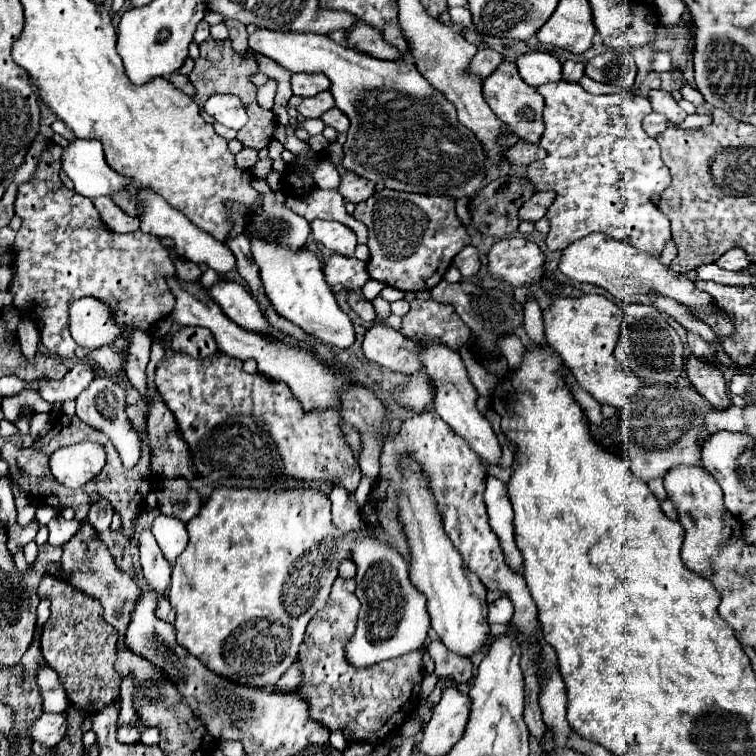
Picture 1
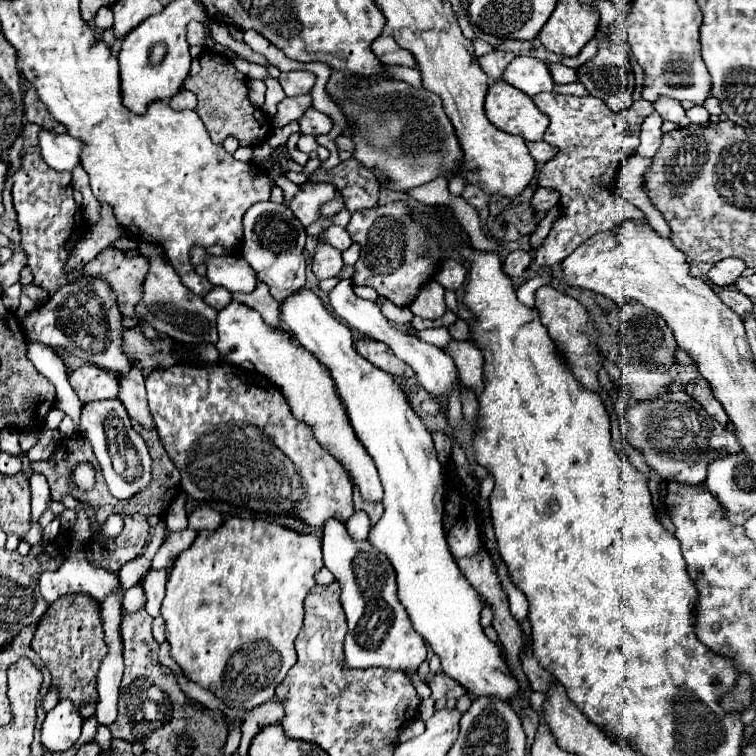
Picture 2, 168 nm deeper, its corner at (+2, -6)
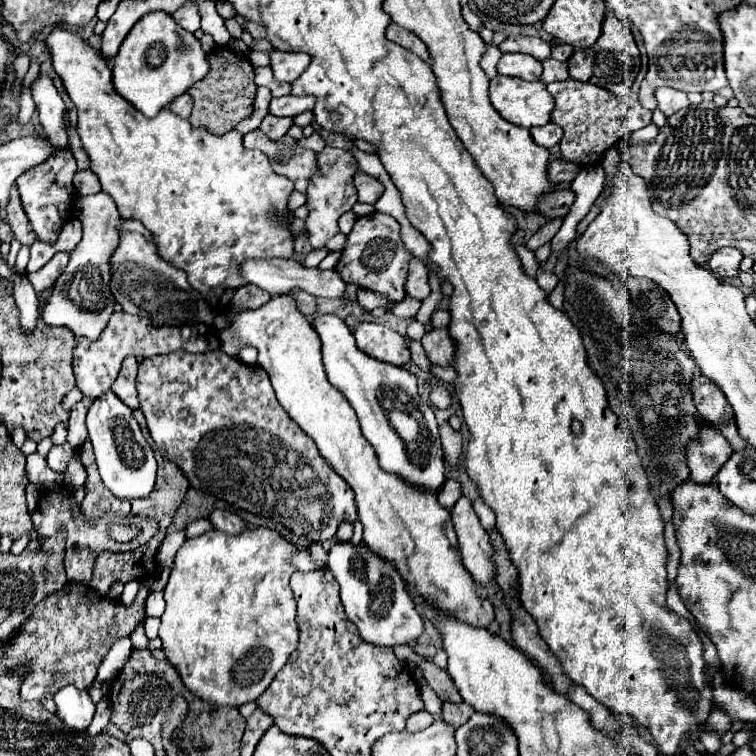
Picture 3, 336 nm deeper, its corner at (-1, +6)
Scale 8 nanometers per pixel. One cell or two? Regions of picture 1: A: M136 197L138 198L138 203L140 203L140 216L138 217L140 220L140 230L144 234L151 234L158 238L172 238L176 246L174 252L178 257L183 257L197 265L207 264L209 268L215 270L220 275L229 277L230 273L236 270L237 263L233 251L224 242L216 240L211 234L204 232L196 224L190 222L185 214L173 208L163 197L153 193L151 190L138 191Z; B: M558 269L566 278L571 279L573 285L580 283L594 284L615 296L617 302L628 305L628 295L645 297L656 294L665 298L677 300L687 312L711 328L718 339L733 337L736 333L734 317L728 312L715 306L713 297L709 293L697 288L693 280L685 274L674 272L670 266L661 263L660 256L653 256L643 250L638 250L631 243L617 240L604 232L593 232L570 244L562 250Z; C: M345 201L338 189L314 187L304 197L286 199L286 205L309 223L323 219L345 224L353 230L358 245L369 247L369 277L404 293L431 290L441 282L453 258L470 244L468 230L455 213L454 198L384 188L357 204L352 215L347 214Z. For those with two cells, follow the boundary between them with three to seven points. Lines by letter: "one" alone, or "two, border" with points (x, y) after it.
A: one
B: one
C: two, border (351, 215), (365, 227), (367, 231), (366, 244)

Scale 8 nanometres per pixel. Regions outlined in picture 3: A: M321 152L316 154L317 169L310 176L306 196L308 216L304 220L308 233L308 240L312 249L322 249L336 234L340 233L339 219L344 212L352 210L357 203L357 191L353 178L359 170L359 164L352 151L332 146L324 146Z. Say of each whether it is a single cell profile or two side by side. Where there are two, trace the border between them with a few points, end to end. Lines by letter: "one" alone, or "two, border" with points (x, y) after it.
A: one

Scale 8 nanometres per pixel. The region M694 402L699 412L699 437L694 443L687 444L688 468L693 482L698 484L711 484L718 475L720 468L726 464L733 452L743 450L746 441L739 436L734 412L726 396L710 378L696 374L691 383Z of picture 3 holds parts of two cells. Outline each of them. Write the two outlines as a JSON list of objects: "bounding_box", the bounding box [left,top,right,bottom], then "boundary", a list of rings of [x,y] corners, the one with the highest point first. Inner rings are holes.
[{"bounding_box":[691,373,747,452],"boundary":[[[698,373],[691,383],[691,390],[700,420],[718,429],[733,452],[743,450],[747,443],[739,436],[733,409],[720,388],[713,380]]]},{"bounding_box":[687,420,733,484],"boundary":[[[701,420],[698,427],[699,437],[694,443],[687,444],[690,477],[698,484],[711,484],[733,450],[718,429]]]}]

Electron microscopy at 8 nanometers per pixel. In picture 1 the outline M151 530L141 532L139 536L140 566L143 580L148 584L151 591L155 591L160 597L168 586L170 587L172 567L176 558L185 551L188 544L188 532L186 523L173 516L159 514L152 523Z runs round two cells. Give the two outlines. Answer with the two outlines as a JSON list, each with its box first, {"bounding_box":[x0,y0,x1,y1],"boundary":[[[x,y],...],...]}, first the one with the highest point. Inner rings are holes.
[{"bounding_box":[150,514,188,566],"boundary":[[[159,514],[152,524],[150,532],[153,533],[165,559],[173,566],[188,544],[186,523],[173,516]]]},{"bounding_box":[138,532,173,597],"boundary":[[[141,532],[138,540],[143,580],[160,597],[170,587],[173,566],[161,553],[152,532]]]}]

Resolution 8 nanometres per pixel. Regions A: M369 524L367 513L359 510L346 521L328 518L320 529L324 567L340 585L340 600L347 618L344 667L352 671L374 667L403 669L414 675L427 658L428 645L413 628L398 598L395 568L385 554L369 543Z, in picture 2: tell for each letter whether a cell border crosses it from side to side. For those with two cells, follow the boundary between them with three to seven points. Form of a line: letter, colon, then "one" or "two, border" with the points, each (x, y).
A: two, border (346, 521), (346, 529), (355, 539), (367, 539)

